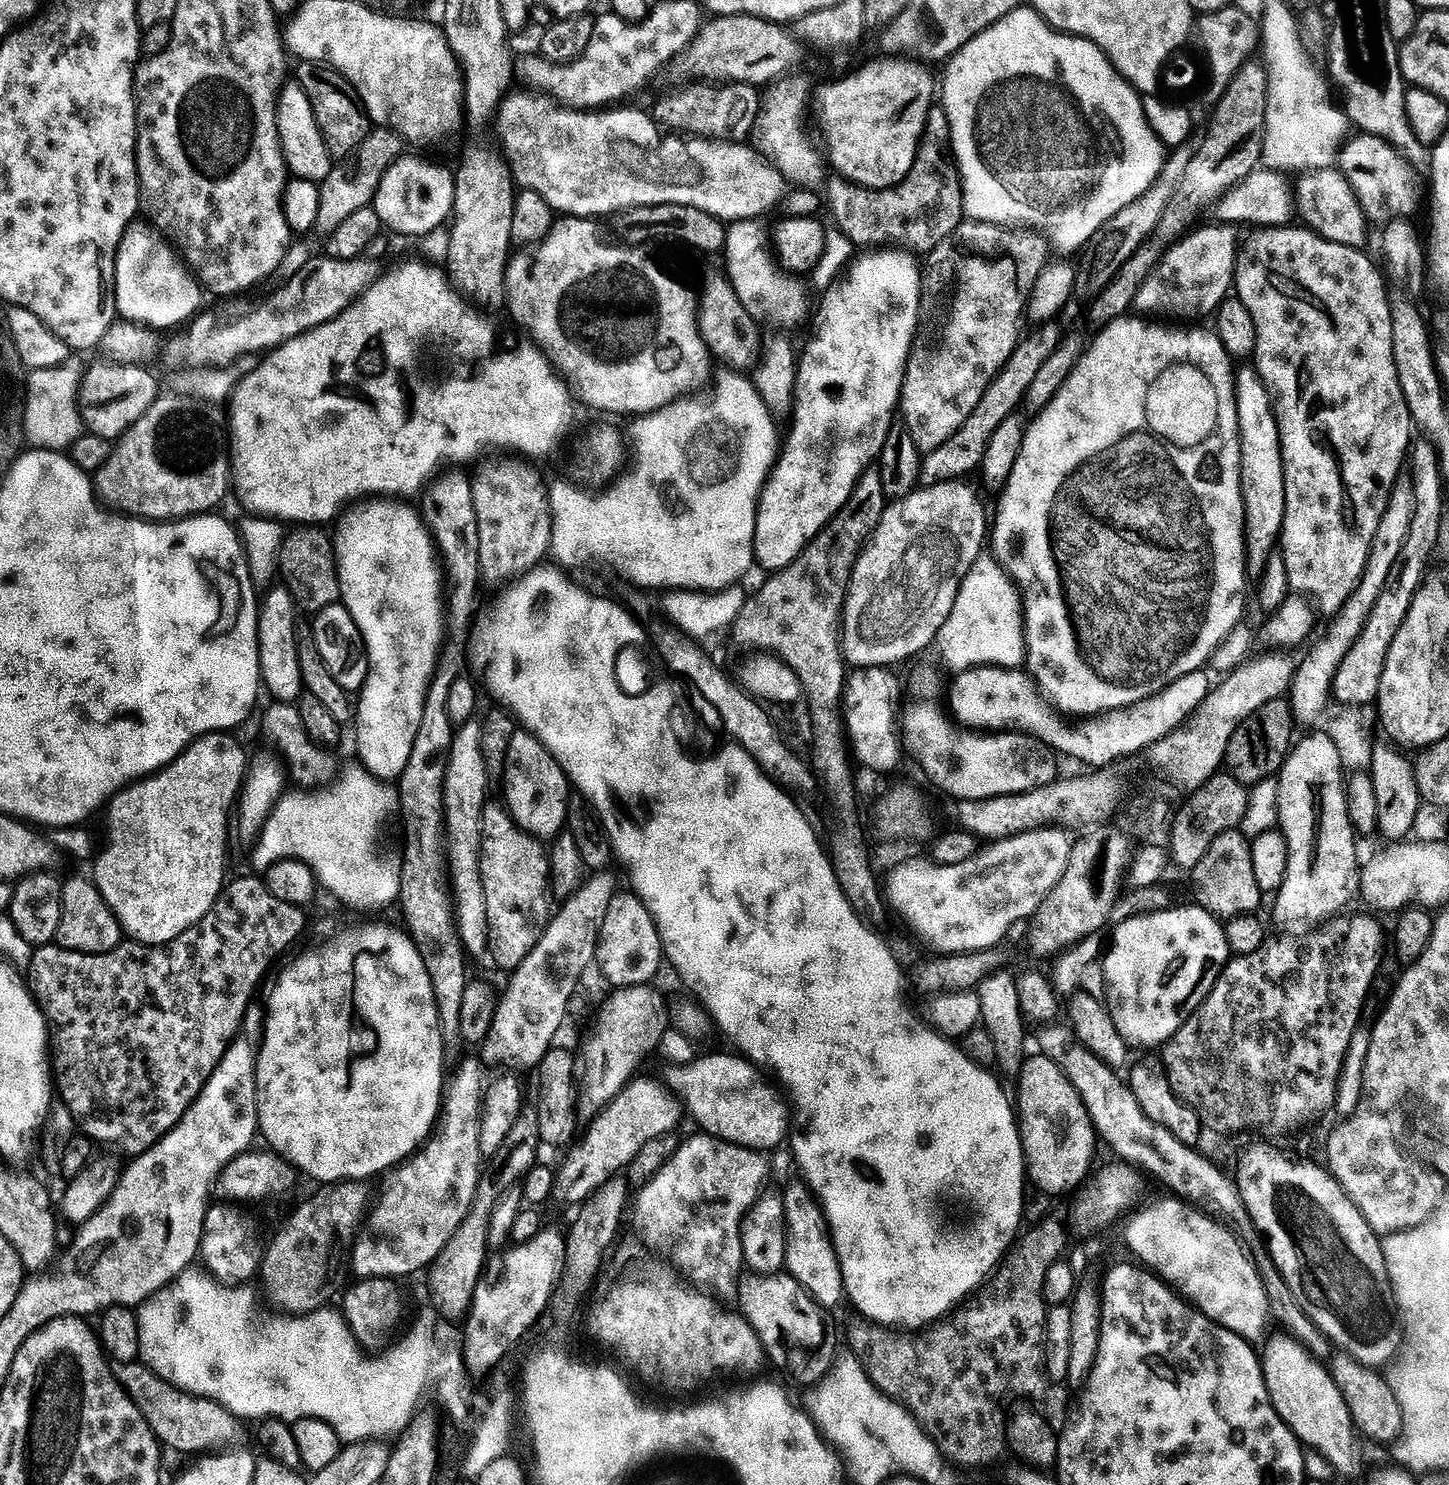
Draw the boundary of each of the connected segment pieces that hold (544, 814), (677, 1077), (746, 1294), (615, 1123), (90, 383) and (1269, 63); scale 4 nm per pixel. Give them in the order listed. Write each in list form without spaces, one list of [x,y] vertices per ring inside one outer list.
[[[517,730],[514,734],[510,750],[506,754],[502,783],[504,783],[503,803],[512,813],[512,819],[525,832],[548,842],[565,831],[570,799],[568,774],[553,758],[548,747],[531,732]]]
[[[701,1055],[693,1064],[669,1067],[669,1072],[662,1078],[663,1083],[679,1097],[687,1115],[692,1115],[707,1135],[729,1140],[743,1148],[776,1148],[783,1140],[785,1143],[789,1135],[789,1109],[788,1112],[784,1109],[775,1090],[749,1061],[732,1056]]]
[[[744,1274],[740,1277],[739,1304],[741,1308],[739,1308],[739,1311],[742,1313],[744,1319],[750,1322],[750,1326],[758,1334],[763,1355],[767,1359],[769,1356],[774,1363],[780,1364],[784,1360],[784,1344],[788,1348],[793,1348],[794,1351],[800,1353],[797,1354],[796,1361],[792,1364],[792,1372],[798,1379],[806,1379],[808,1368],[804,1363],[807,1362],[808,1356],[804,1352],[816,1352],[828,1340],[828,1324],[824,1321],[825,1313],[822,1311],[820,1305],[813,1300],[811,1294],[789,1274],[777,1274],[770,1277]]]
[[[633,1079],[608,1106],[595,1115],[596,1120],[591,1124],[584,1140],[572,1146],[575,1147],[555,1173],[551,1195],[553,1201],[560,1204],[574,1204],[574,1206],[586,1202],[606,1181],[625,1171],[646,1143],[666,1133],[673,1133],[678,1128],[676,1126],[681,1116],[682,1118],[684,1116],[681,1103],[661,1083]]]
[[[107,363],[87,365],[80,381],[78,407],[83,427],[91,435],[115,442],[131,433],[136,423],[139,425],[143,421],[150,406],[154,406],[156,397],[161,395],[162,388],[146,369],[140,368],[139,363]]]
[[[1286,12],[1272,14],[1262,24],[1262,64],[1268,74],[1264,156],[1300,170],[1327,169],[1341,143],[1340,138],[1349,135],[1350,121],[1339,107],[1336,109],[1328,101],[1328,90],[1319,72],[1312,68],[1313,61],[1302,47],[1295,21]]]

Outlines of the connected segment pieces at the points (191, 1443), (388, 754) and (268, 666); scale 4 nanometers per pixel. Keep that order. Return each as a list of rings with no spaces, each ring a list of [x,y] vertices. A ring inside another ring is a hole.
[[[162,1381],[160,1394],[152,1396],[154,1403],[140,1400],[138,1396],[131,1397],[140,1413],[151,1419],[152,1432],[156,1439],[165,1447],[170,1446],[178,1452],[196,1452],[200,1454],[209,1451],[212,1443],[222,1440],[226,1436],[227,1409],[221,1407],[216,1401],[196,1397],[191,1393],[183,1392],[178,1388]]]
[[[368,502],[365,504],[368,504],[365,508],[360,508],[357,512],[349,511],[339,521],[339,524],[341,523],[340,529],[337,530],[336,536],[334,535],[335,561],[336,569],[340,572],[340,595],[342,603],[347,608],[348,613],[354,618],[358,630],[364,635],[364,645],[368,647],[368,681],[365,682],[362,691],[359,693],[358,711],[354,716],[356,748],[360,751],[359,763],[367,768],[376,779],[392,782],[402,774],[402,770],[406,770],[406,762],[410,762],[412,743],[414,742],[414,738],[418,738],[418,726],[422,726],[422,710],[426,702],[426,694],[432,684],[432,678],[436,674],[438,657],[442,652],[442,592],[440,596],[442,568],[438,563],[438,553],[432,542],[432,537],[422,519],[421,513],[417,509],[415,512],[412,508],[402,508],[398,505],[401,503],[398,502]]]
[[[273,586],[268,589],[258,608],[258,642],[260,643],[260,678],[273,701],[290,704],[299,701],[305,691],[302,670],[298,666],[300,638],[296,628],[298,601],[291,587]]]

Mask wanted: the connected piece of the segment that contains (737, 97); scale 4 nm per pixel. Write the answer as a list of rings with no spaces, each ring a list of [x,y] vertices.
[[[692,82],[689,88],[681,92],[672,92],[662,97],[656,104],[654,119],[665,129],[677,128],[677,133],[689,132],[692,138],[744,142],[753,135],[756,120],[760,116],[762,99],[756,92],[759,91],[751,84]]]

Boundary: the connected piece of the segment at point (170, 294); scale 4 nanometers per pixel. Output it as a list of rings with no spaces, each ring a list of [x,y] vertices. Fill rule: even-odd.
[[[136,222],[124,233],[120,251],[116,253],[116,311],[125,321],[139,324],[145,329],[176,327],[179,329],[189,323],[188,318],[199,308],[200,292],[202,293],[201,285],[186,267],[177,249],[151,224]]]

